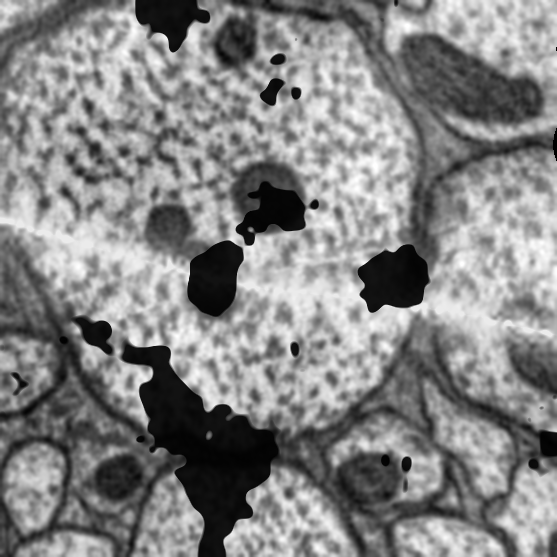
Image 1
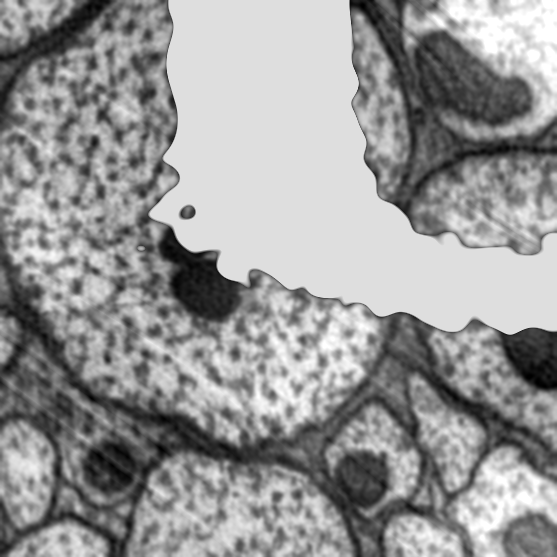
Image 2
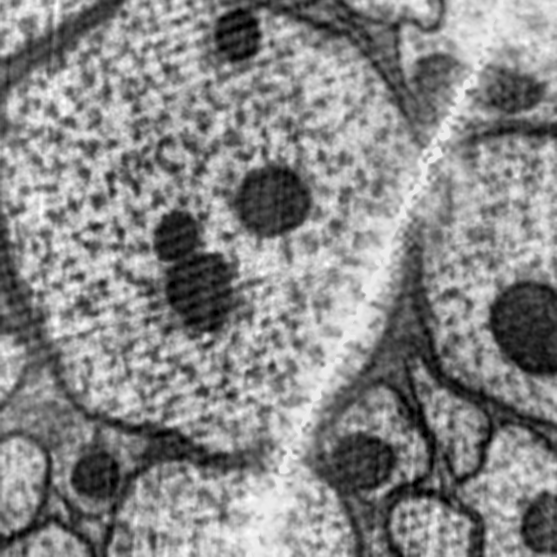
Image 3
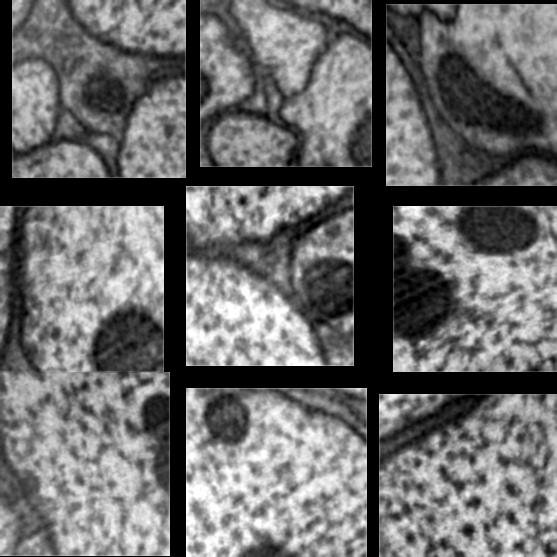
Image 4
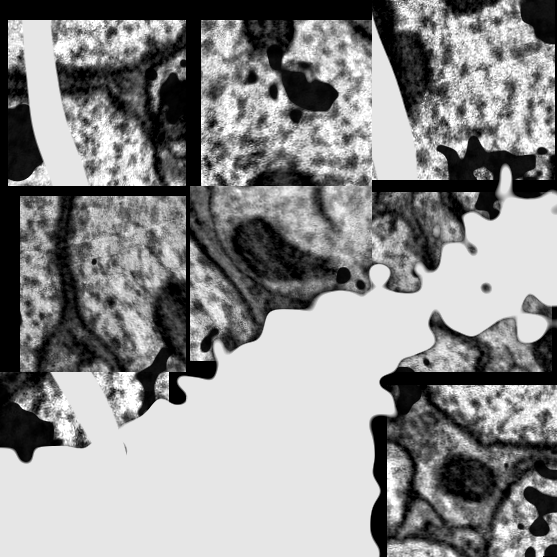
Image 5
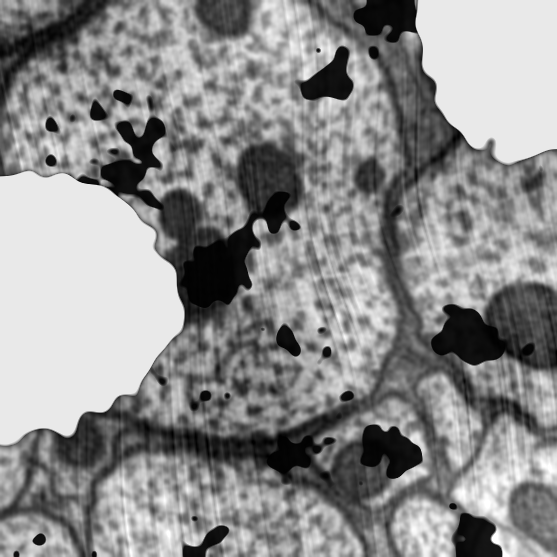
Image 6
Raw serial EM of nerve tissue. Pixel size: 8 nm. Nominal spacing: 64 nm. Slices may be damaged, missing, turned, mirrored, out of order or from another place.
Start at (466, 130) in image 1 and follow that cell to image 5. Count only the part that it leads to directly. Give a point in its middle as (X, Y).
(325, 227)

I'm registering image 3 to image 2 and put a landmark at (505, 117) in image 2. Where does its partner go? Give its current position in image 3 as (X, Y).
(523, 108)

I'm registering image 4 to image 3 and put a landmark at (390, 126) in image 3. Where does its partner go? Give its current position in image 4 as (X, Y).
(413, 127)

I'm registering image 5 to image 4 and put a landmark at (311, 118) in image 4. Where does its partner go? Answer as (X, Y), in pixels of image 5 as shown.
(496, 335)

